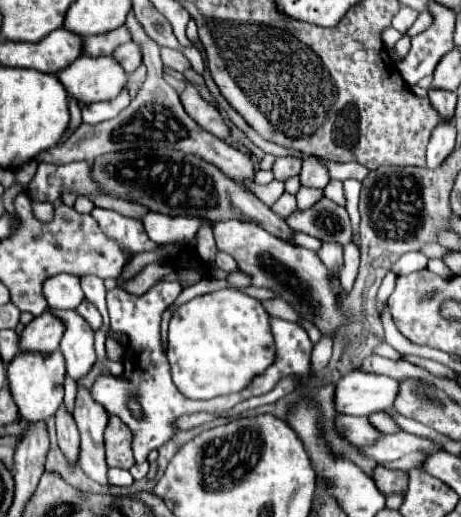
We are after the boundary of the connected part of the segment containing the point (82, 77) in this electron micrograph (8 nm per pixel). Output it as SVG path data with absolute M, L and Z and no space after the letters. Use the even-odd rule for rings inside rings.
M80 55L72 65L58 73L66 93L80 103L96 103L114 99L126 87L126 73L112 55L86 57Z

